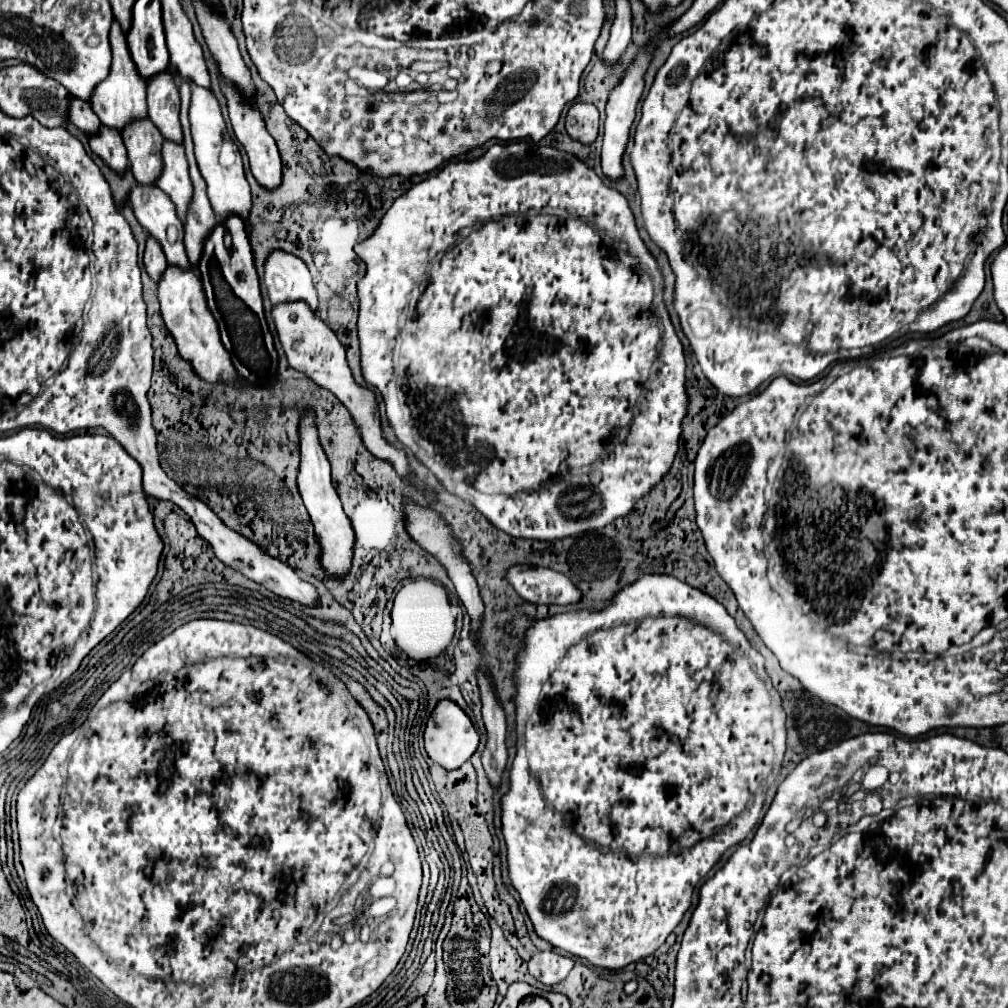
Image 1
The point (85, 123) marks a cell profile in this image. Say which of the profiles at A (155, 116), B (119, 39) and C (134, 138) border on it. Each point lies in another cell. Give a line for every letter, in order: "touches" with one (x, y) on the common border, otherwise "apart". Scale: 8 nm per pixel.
A: apart
B: touches (95, 113)
C: apart

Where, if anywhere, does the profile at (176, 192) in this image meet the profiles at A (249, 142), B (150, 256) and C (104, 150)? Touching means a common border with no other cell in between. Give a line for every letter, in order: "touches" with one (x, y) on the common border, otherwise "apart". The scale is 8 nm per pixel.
A: apart
B: apart
C: apart

